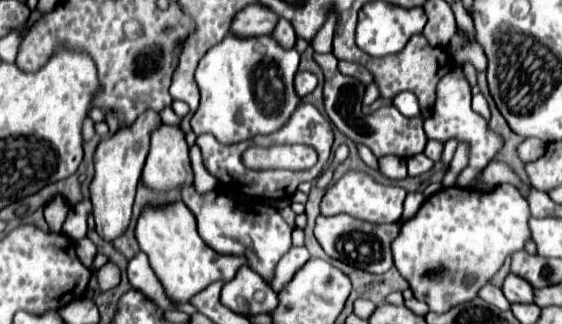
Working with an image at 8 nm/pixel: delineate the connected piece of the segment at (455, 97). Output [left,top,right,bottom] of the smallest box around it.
[425,66,505,188]

